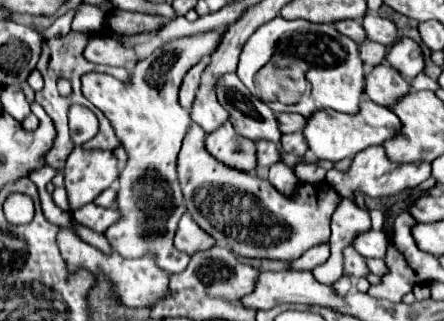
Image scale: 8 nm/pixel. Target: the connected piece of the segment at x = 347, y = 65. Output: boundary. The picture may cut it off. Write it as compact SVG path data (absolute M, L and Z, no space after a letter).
M282 16L272 18L270 22L262 24L244 44L236 74L246 88L254 88L254 74L274 56L274 54L290 54L302 58L308 64L306 78L312 84L312 92L308 98L300 100L298 104L286 106L278 102L272 106L276 112L296 112L304 118L312 116L316 110L332 108L344 114L356 114L358 104L364 96L364 64L358 56L358 44L352 42L348 36L340 34L332 24L312 24L306 20L284 20Z

